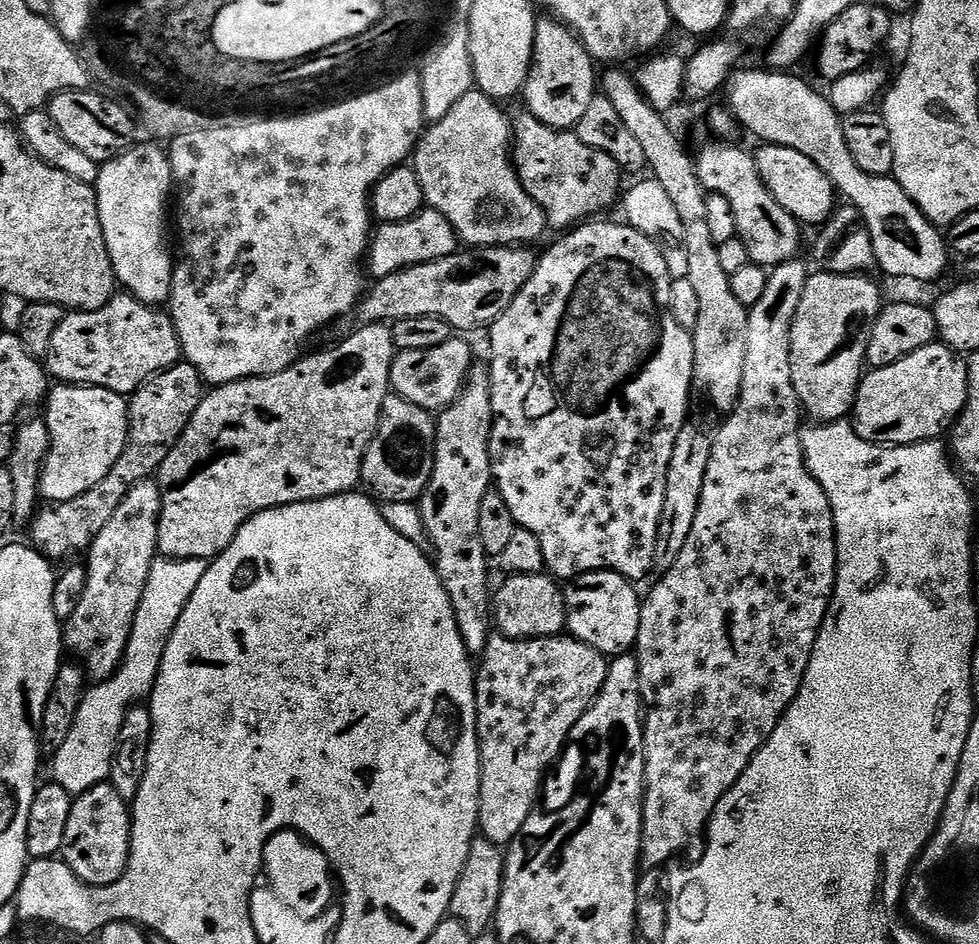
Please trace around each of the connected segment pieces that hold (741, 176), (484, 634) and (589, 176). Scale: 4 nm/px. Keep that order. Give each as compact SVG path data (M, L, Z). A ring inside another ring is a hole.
M712 142L700 153L695 153L694 165L705 193L715 194L730 202L734 210L736 234L748 251L751 263L760 265L765 270L777 268L787 260L793 259L800 248L801 225L766 190L762 178L756 169L756 157L751 151L743 152L740 148L728 144L732 142Z
M473 366L468 370L464 389L458 394L456 401L443 409L436 420L436 461L430 482L418 501L428 544L434 553L436 572L454 606L458 630L469 654L483 653L490 635L490 588L489 592L487 588L490 557L485 552L482 538L478 534L478 506L482 506L482 498L494 484L488 453L488 435L491 429L492 383L483 367L480 369L479 366Z
M521 110L515 117L511 117L512 146L510 159L516 170L516 177L520 179L520 185L538 202L538 206L544 212L544 218L549 229L564 228L560 230L572 230L581 222L589 218L596 218L599 212L604 212L612 203L619 201L622 196L620 188L620 175L622 169L610 154L602 154L602 150L594 150L594 146L586 146L576 136L575 131L561 130L546 126L534 114L527 110Z

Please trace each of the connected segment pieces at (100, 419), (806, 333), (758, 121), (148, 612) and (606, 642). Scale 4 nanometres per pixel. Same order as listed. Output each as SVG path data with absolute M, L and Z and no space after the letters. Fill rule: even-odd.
M57 383L46 397L47 404L46 419L50 446L44 453L44 465L38 477L38 487L45 501L58 505L78 498L78 494L86 494L86 490L98 486L98 482L102 482L102 478L106 478L106 474L114 470L114 462L118 462L128 441L128 400L105 388Z
M817 271L815 274L809 275L806 282L806 290L802 290L802 302L798 302L798 310L794 314L794 322L792 323L792 333L790 334L790 378L794 378L794 390L800 399L800 407L803 415L808 416L809 421L819 422L822 424L831 424L834 420L843 420L851 413L852 407L856 404L856 391L860 388L862 379L862 371L860 367L866 364L866 333L869 331L873 320L880 314L882 307L882 299L880 300L880 288L874 281L868 280L867 275L857 274L834 274L833 272Z
M737 70L728 77L726 93L728 104L737 125L741 129L749 128L764 144L777 144L798 150L798 154L806 154L826 178L830 178L832 187L841 197L844 196L849 205L860 211L864 220L864 228L870 234L870 242L874 242L874 254L879 271L888 276L901 276L904 280L936 280L944 272L944 267L950 261L950 253L946 236L937 225L932 224L918 210L918 206L902 190L902 186L891 175L871 176L866 174L854 162L850 150L844 141L844 122L839 112L828 101L827 95L815 92L810 85L784 70L763 70L764 72L743 72Z
M159 557L153 560L123 662L112 678L97 681L85 691L78 713L75 714L74 725L67 732L66 741L53 753L51 777L73 796L108 780L118 730L129 709L151 695L166 643L173 636L174 626L208 565L209 561L198 559L169 560L167 557Z
M587 572L576 576L563 585L564 613L566 614L567 635L578 642L598 650L605 658L615 658L631 653L636 647L638 626L640 625L641 593L636 593L637 585L617 572Z

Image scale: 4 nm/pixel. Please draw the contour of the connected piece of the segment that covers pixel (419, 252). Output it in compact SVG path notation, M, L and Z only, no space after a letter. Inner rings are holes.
M425 207L416 216L397 224L380 224L371 237L366 253L366 268L373 277L389 276L403 268L441 260L443 256L455 256L458 251L456 232L433 208Z

